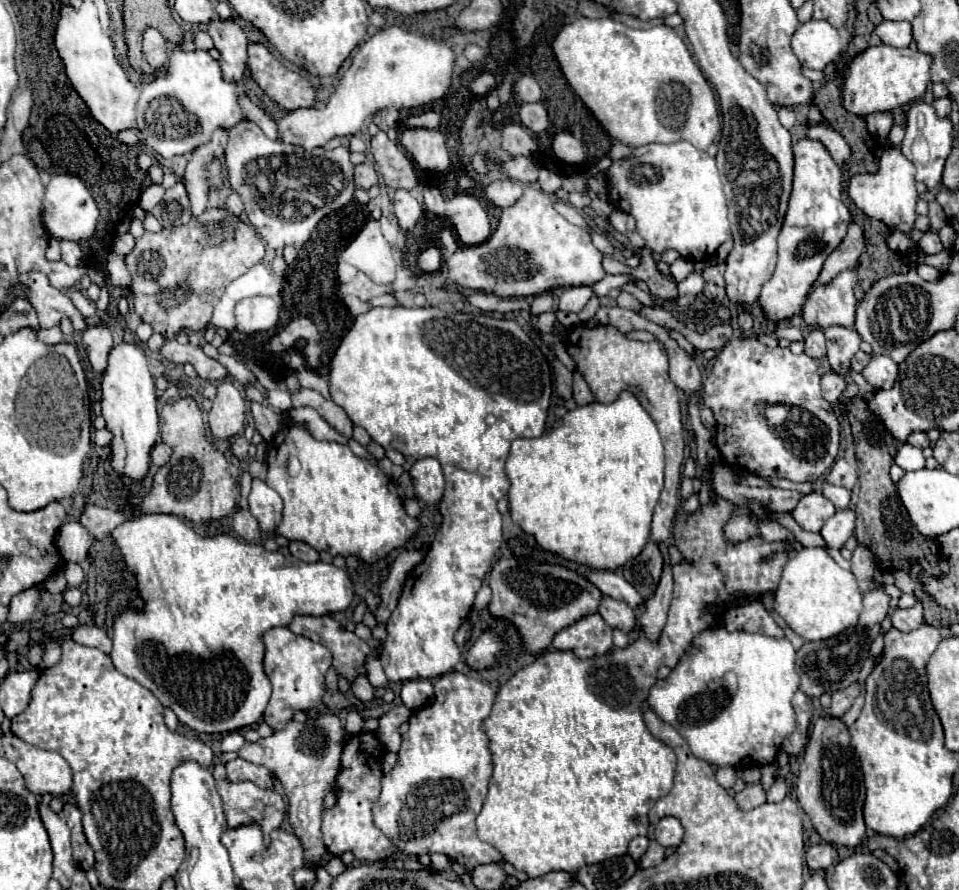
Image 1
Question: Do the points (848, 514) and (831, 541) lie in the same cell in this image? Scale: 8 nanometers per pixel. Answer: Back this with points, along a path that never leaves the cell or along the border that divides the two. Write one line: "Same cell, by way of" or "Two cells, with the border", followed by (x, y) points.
Same cell, by way of (842, 529)

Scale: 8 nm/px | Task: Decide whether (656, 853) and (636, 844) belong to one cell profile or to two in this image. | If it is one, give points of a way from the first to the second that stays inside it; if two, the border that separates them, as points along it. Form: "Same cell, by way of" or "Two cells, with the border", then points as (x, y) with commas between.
Two cells, with the border (639, 864), (641, 862), (641, 859), (643, 858), (643, 855), (645, 855), (645, 853), (647, 852), (651, 838)

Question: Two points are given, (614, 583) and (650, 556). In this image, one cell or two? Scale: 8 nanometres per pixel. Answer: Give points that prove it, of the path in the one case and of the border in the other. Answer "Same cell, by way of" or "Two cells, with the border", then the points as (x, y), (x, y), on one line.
Two cells, with the border (620, 571), (625, 576), (625, 579), (629, 581), (629, 583), (631, 583), (633, 587), (636, 587), (644, 595), (644, 598), (646, 598)

